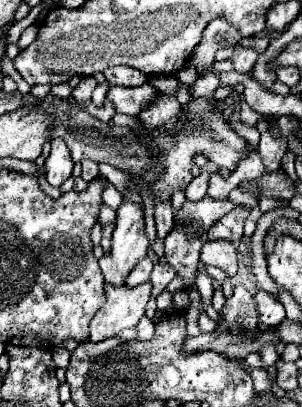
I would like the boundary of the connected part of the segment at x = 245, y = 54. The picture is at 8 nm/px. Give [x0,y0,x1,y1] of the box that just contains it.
[232,46,258,74]

